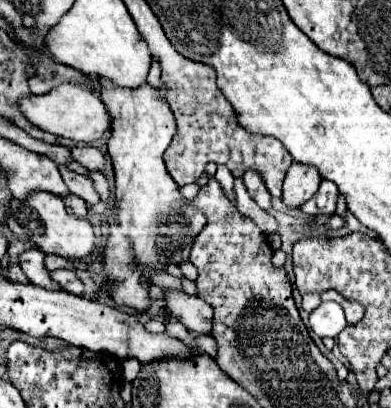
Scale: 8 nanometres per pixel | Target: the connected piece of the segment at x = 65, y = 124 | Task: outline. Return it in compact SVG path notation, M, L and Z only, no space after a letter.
M63 83L55 89L51 89L47 95L29 95L19 101L21 113L39 129L53 133L55 137L65 137L71 141L79 143L91 143L103 137L105 131L111 129L109 123L109 113L105 111L105 105L101 103L99 95L81 87L81 85L71 85Z

